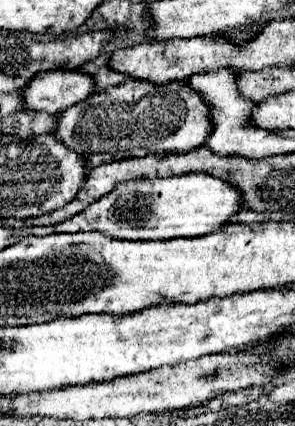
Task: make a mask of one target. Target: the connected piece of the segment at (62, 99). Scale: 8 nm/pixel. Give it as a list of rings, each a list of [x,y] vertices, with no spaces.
[[[54,69],[38,73],[24,89],[26,109],[62,113],[64,109],[88,99],[96,91],[96,81],[76,69]]]

